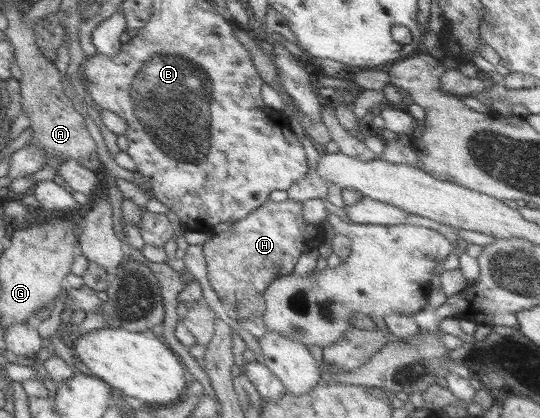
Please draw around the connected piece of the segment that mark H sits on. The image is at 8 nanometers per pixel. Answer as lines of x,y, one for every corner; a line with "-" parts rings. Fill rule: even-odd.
267,199
241,220
232,222
229,230
217,235
212,234
209,240
202,245
208,285
215,291
226,308
235,311
237,314
235,320
261,316
264,311
262,294
267,285
274,278
291,273
301,253
312,248
315,242
315,230
303,220
301,209
302,203
291,199
281,202

